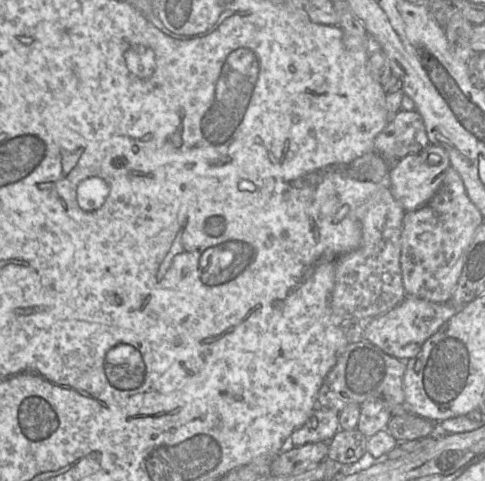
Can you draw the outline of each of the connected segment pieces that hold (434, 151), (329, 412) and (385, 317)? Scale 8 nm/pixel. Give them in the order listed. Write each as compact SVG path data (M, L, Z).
M429 144L423 151L410 154L395 162L390 169L390 190L406 212L426 205L440 188L450 167L447 151L438 145Z
M317 407L309 419L291 434L289 446L330 442L339 429L339 413L333 409Z
M407 296L394 309L366 321L365 325L362 325L362 339L378 346L390 356L400 360L409 360L415 357L426 340L434 335L459 310L461 309L456 309L449 302L435 303Z

